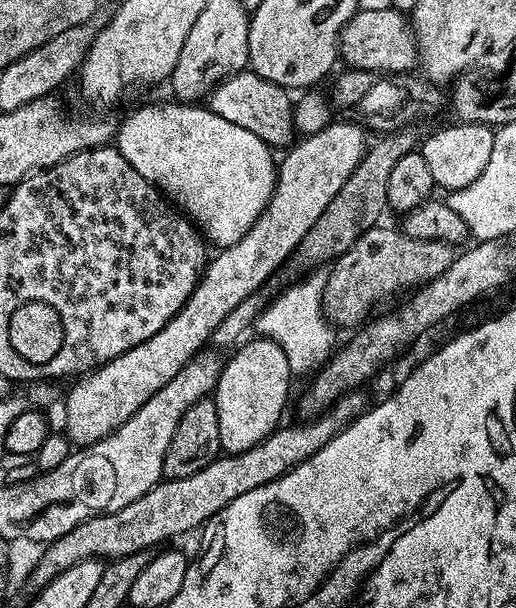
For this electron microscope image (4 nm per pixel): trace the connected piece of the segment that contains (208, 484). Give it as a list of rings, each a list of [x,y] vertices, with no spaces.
[[[353,390],[336,397],[336,403],[320,413],[305,419],[304,424],[296,424],[293,428],[277,427],[262,442],[250,446],[245,452],[221,454],[203,468],[198,474],[190,474],[190,478],[177,480],[161,479],[149,492],[142,494],[130,506],[122,506],[117,512],[107,512],[101,516],[90,518],[74,530],[62,534],[62,538],[53,540],[43,549],[44,552],[36,560],[28,580],[33,589],[45,588],[62,570],[70,570],[79,560],[97,558],[115,558],[129,556],[135,552],[153,549],[154,544],[162,540],[172,540],[175,536],[184,536],[187,532],[199,529],[217,516],[222,509],[238,494],[246,494],[246,490],[254,490],[266,482],[285,476],[291,468],[295,468],[301,460],[309,460],[326,442],[330,442],[347,424],[352,423],[361,412],[365,411],[363,391]]]

